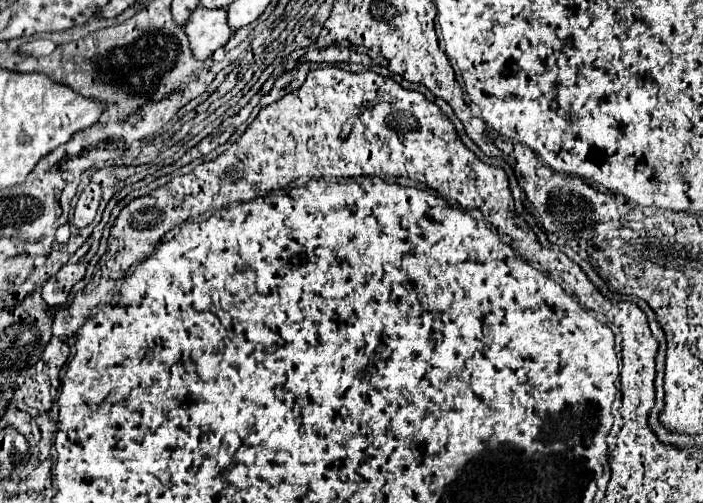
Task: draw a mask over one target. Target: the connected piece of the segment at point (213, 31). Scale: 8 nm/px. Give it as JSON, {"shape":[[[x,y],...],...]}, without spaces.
{"shape":[[[197,6],[191,14],[185,32],[189,34],[193,56],[199,60],[209,58],[217,48],[225,46],[233,34],[227,22],[227,10],[205,10],[201,6]]]}

